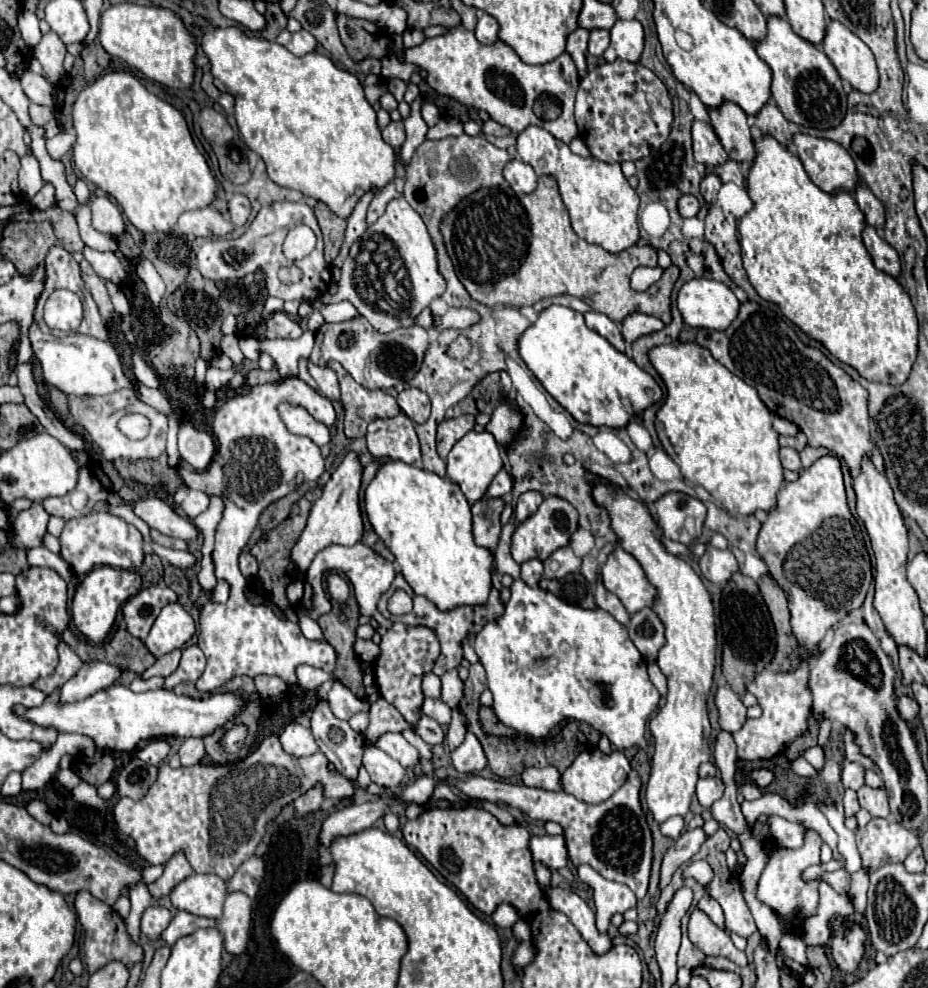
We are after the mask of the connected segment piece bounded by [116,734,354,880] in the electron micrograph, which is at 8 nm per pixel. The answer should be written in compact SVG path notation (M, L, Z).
M270 734L252 754L232 764L196 764L188 768L180 766L178 770L170 768L168 764L162 764L158 780L148 790L146 798L138 802L130 798L120 798L120 802L116 804L116 824L122 834L136 840L138 854L150 864L164 864L174 854L182 852L194 872L212 872L222 880L230 880L238 866L250 856L254 856L256 846L266 834L266 824L274 820L284 806L292 804L294 798L306 794L316 784L322 786L324 798L350 798L354 794L354 786L328 768L328 760L322 752L308 758L290 756L282 750L278 736Z

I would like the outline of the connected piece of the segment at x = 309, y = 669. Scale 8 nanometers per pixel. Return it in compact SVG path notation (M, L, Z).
M298 666L296 668L296 676L298 676L298 682L304 690L316 690L320 684L328 682L332 676L320 668L314 668L314 666Z

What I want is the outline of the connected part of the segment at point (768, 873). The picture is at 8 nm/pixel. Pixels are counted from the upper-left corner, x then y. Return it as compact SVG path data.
M808 830L806 834L806 842L802 848L798 850L786 850L786 848L772 848L770 850L770 860L762 872L762 878L758 882L758 900L762 900L766 906L770 906L776 914L790 914L794 908L802 908L802 912L796 916L794 920L794 926L800 926L802 920L810 914L814 914L816 910L816 904L818 904L818 882L802 882L800 878L800 872L806 868L806 866L812 866L812 864L820 864L820 836L812 830Z

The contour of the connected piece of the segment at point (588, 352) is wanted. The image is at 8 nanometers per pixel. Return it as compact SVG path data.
M550 306L540 312L536 324L522 334L518 352L546 392L580 424L626 428L634 416L662 400L662 390L650 374L590 330L580 312L564 306Z

